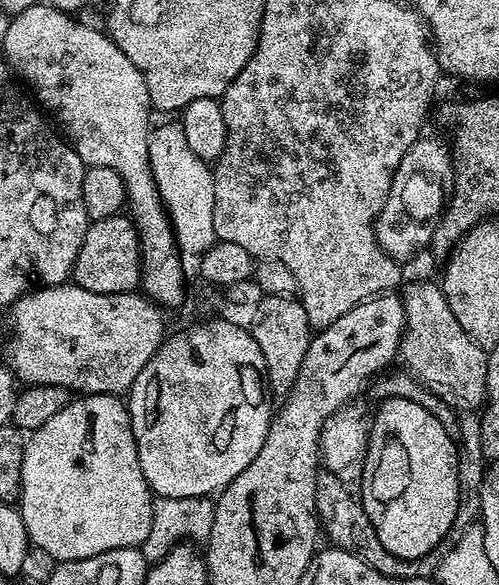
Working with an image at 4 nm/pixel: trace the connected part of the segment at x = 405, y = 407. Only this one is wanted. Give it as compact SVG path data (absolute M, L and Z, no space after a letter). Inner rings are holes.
M388 398L377 403L370 423L370 438L367 440L366 462L360 481L360 501L380 536L380 544L392 552L392 556L406 562L417 563L444 536L456 520L458 511L458 447L455 439L446 430L436 415L410 399Z

